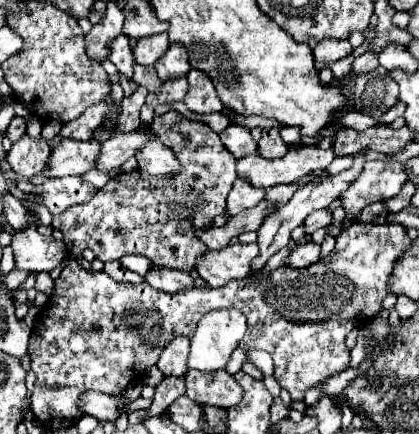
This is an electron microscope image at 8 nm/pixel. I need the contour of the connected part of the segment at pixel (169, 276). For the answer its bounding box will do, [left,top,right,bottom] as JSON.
[144,265,196,293]

